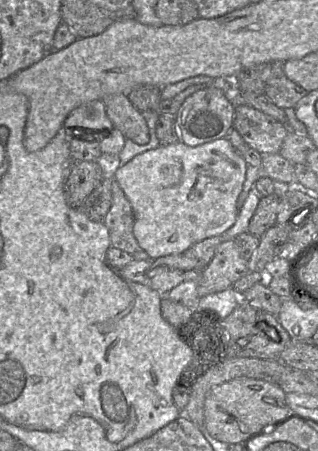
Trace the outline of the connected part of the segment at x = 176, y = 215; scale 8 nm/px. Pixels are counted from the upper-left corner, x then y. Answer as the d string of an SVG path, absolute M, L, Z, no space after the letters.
M226 138L198 146L179 141L160 145L134 156L120 166L114 178L131 203L134 213L133 234L140 247L154 260L167 255L181 254L194 244L221 236L237 219L237 199L245 181L247 163Z

